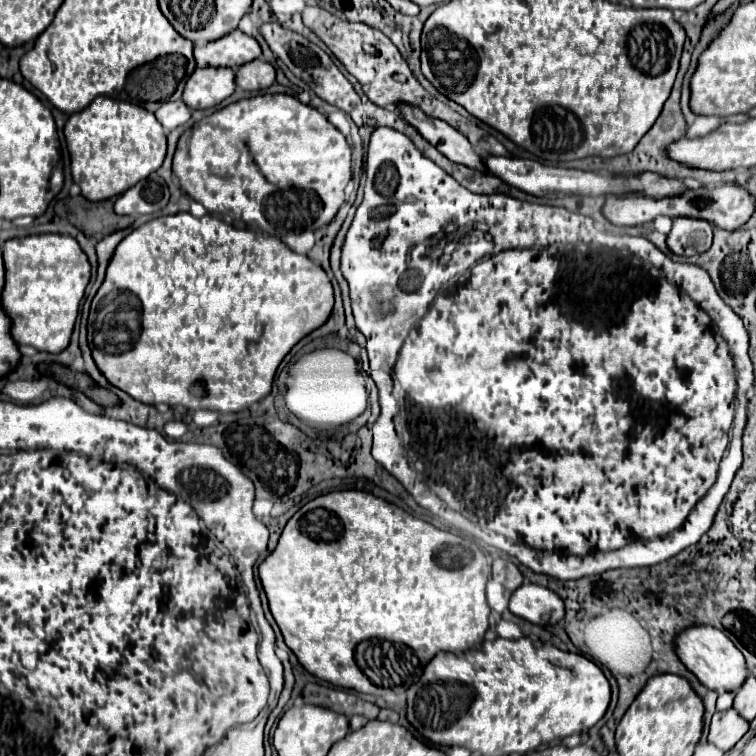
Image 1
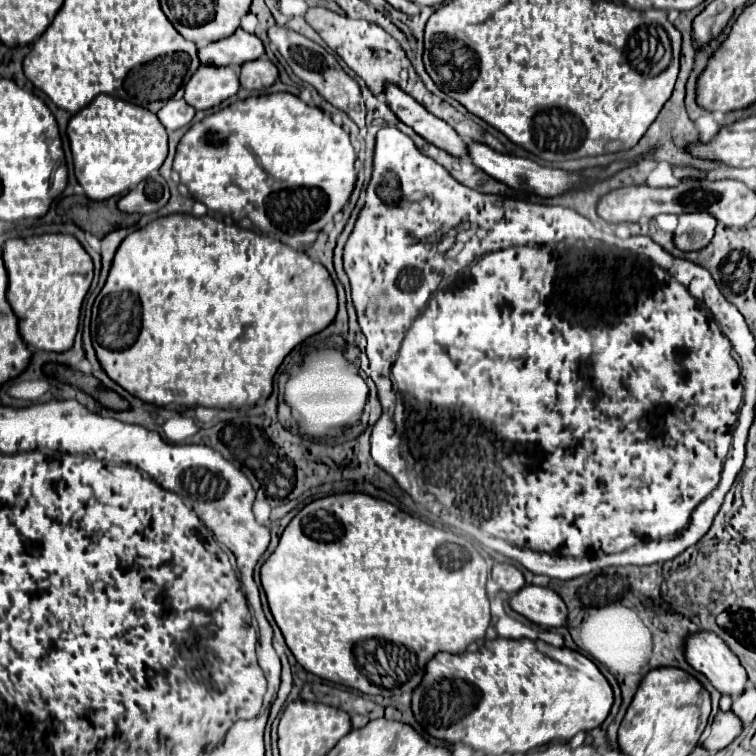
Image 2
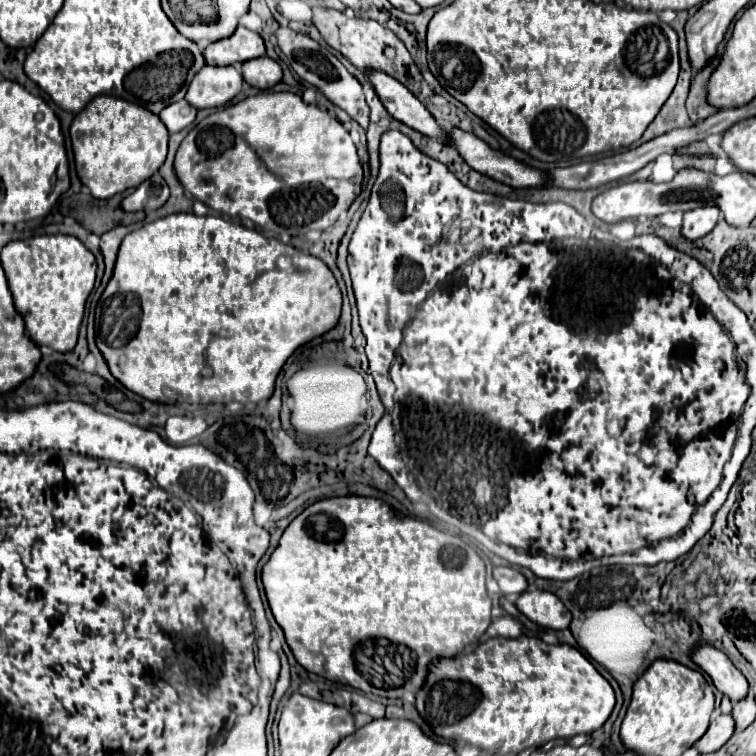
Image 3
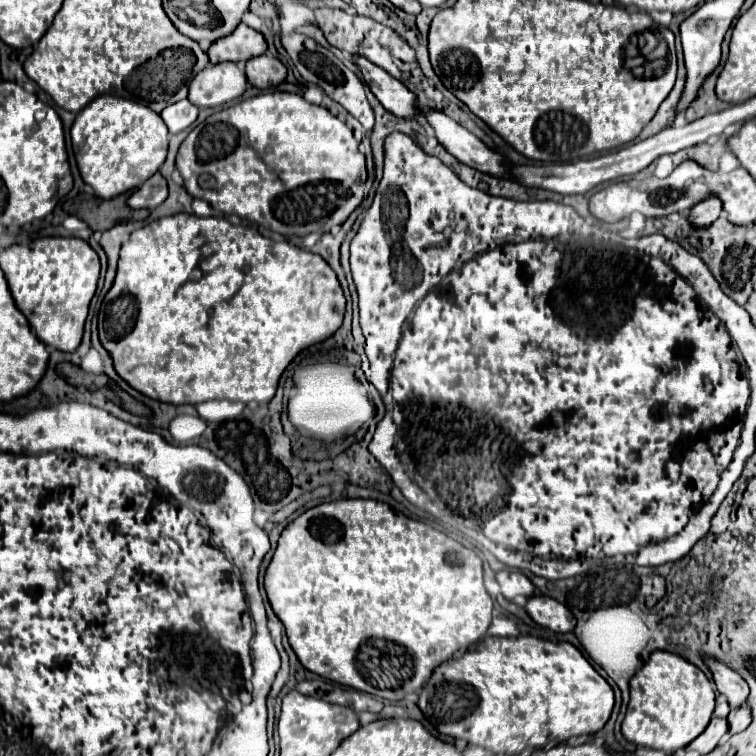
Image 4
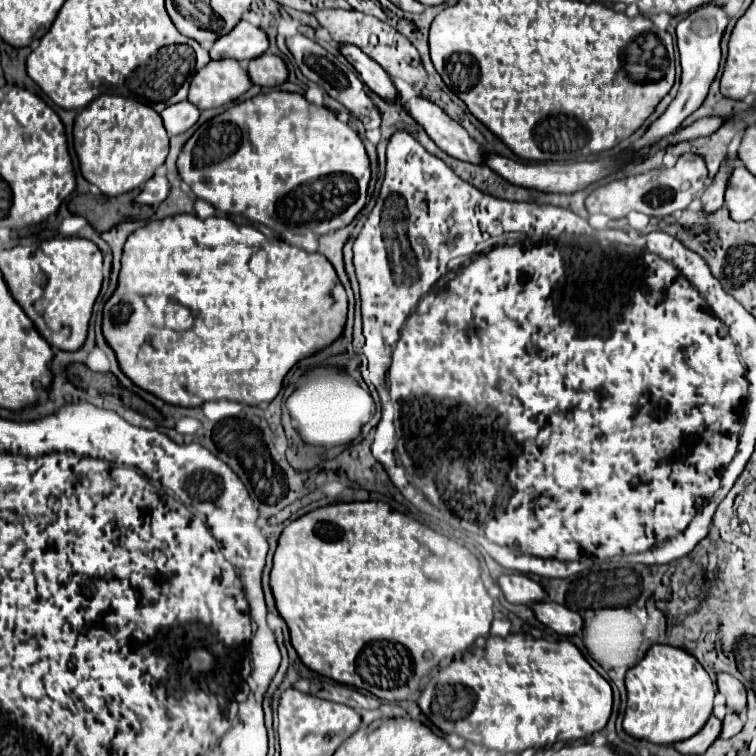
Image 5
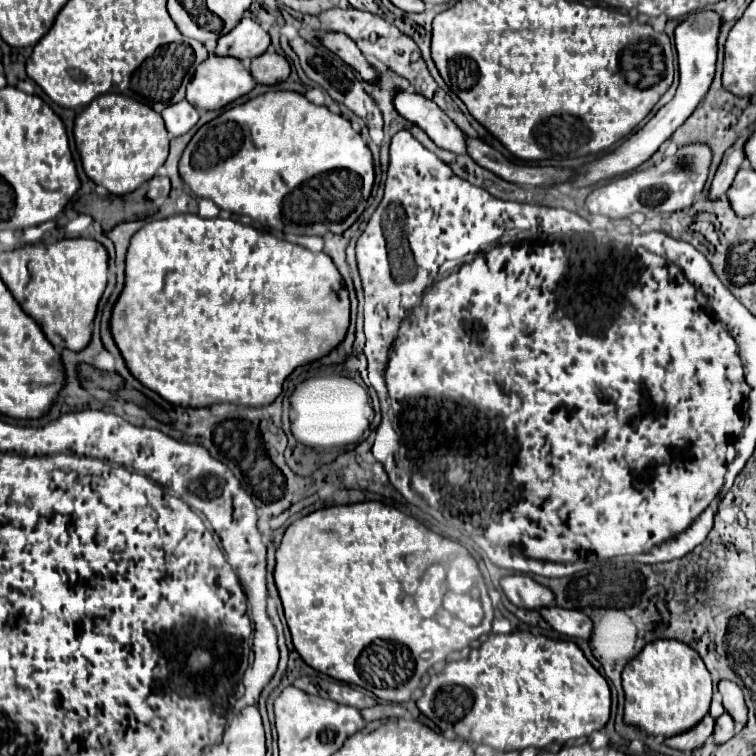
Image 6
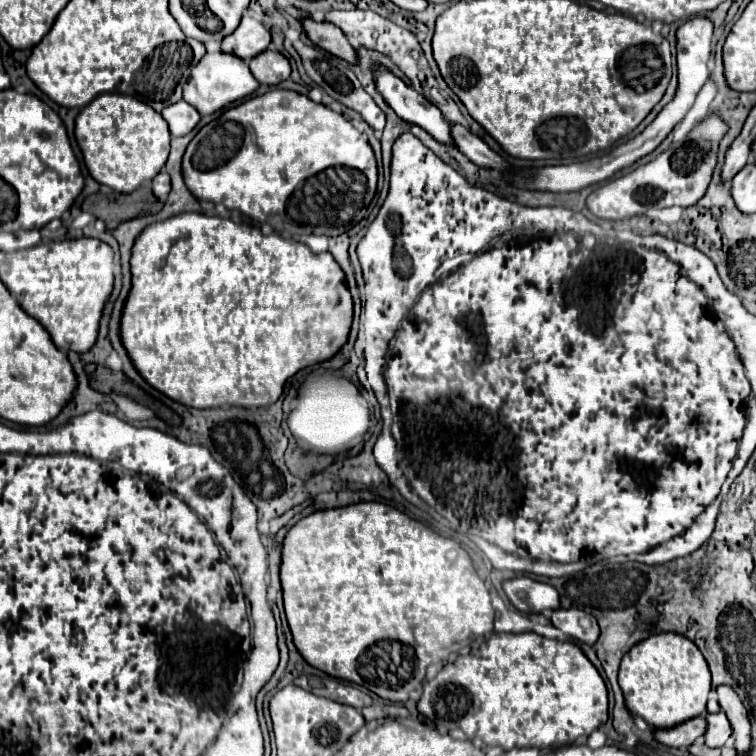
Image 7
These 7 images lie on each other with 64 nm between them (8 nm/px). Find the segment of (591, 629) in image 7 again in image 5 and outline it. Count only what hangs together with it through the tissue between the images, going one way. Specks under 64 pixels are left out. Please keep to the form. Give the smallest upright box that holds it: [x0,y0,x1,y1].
[532,602,584,636]

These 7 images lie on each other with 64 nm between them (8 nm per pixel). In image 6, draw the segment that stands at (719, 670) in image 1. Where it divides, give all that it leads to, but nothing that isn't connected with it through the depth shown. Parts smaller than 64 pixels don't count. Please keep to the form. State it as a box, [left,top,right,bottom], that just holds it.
[718,680,748,728]

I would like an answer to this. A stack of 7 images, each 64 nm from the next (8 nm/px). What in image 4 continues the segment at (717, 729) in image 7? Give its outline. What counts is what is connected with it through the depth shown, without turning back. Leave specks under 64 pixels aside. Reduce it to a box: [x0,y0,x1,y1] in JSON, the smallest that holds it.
[728,708,750,736]

